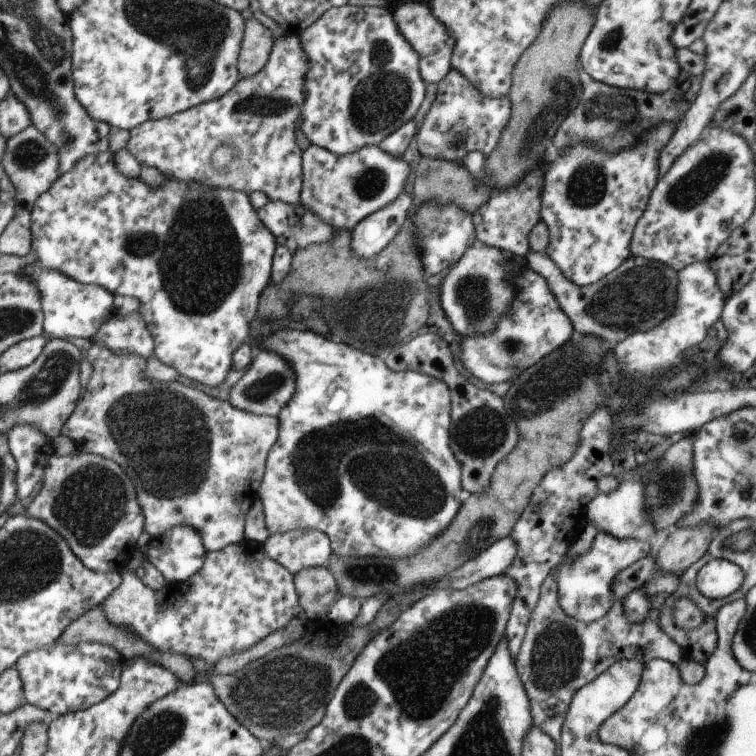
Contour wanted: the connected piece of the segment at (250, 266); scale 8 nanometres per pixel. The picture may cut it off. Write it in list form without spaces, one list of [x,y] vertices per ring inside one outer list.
[[[106,148],[106,152],[100,154],[88,154],[83,160],[74,164],[70,172],[62,175],[56,180],[55,186],[46,194],[36,200],[31,210],[32,216],[32,252],[38,258],[40,268],[46,270],[58,270],[66,276],[74,278],[81,284],[96,284],[106,288],[114,295],[122,295],[136,298],[140,302],[138,314],[146,322],[146,328],[154,340],[154,352],[164,364],[168,364],[176,370],[180,376],[186,377],[194,382],[216,387],[226,381],[231,370],[233,370],[232,356],[234,352],[244,343],[249,342],[250,324],[258,311],[259,299],[262,292],[267,288],[272,277],[272,266],[277,243],[268,228],[258,218],[257,211],[250,203],[250,196],[242,190],[230,188],[210,188],[202,182],[178,182],[178,180],[166,179],[164,186],[158,190],[152,190],[146,186],[140,178],[124,176],[114,162],[114,152]]]

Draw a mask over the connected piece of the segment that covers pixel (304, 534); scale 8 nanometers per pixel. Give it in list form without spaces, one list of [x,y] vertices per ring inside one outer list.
[[[292,530],[272,534],[263,543],[268,558],[296,575],[304,568],[327,565],[332,556],[330,538],[320,530]]]

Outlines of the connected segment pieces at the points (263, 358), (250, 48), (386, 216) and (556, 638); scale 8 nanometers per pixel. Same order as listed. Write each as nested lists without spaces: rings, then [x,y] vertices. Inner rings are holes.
[[[261,351],[258,356],[254,356],[250,368],[244,370],[242,378],[230,388],[228,401],[231,406],[250,412],[257,416],[269,415],[274,418],[279,416],[282,408],[292,400],[296,392],[296,374],[294,368],[276,352]]]
[[[256,18],[245,20],[246,28],[238,58],[237,70],[239,78],[255,76],[266,66],[273,48],[270,30]]]
[[[402,190],[394,202],[364,218],[352,231],[351,250],[360,258],[377,256],[408,221],[413,194]]]
[[[647,556],[620,572],[614,585],[614,606],[606,616],[596,622],[581,622],[570,618],[562,611],[558,597],[556,576],[549,574],[540,588],[540,599],[526,624],[526,633],[516,654],[515,668],[528,702],[533,724],[538,726],[552,741],[559,742],[562,726],[566,719],[572,698],[588,682],[592,682],[604,669],[610,668],[621,659],[636,660],[643,666],[649,661],[661,659],[678,665],[683,654],[680,645],[674,642],[664,630],[660,630],[660,610],[666,607],[668,596],[678,590],[681,574],[662,574],[656,570],[656,557]],[[644,588],[650,600],[650,614],[644,622],[630,622],[624,614],[624,598],[634,590]]]

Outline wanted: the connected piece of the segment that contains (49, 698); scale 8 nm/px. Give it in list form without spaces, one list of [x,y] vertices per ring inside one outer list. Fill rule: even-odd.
[[[57,641],[52,645],[24,654],[15,665],[22,682],[23,695],[30,705],[40,708],[55,716],[67,715],[70,712],[85,710],[103,702],[120,687],[121,673],[124,664],[122,654],[100,642],[80,642],[62,644]]]

